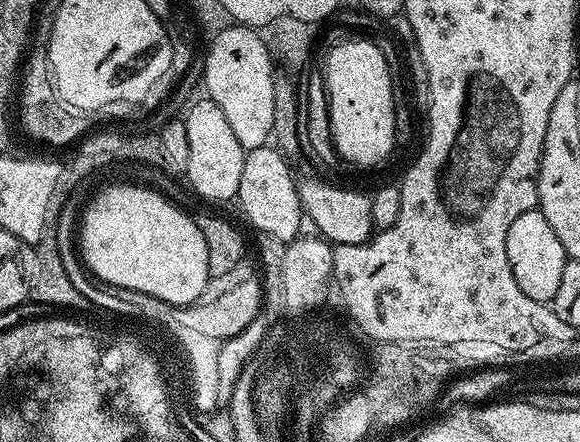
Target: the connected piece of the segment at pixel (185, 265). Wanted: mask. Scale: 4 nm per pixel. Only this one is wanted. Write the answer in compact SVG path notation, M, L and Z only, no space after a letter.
M110 185L87 207L82 217L82 229L80 225L80 257L86 269L99 277L94 276L99 282L118 289L144 292L166 300L172 306L195 304L211 278L208 247L194 217L181 213L168 198L142 185Z

